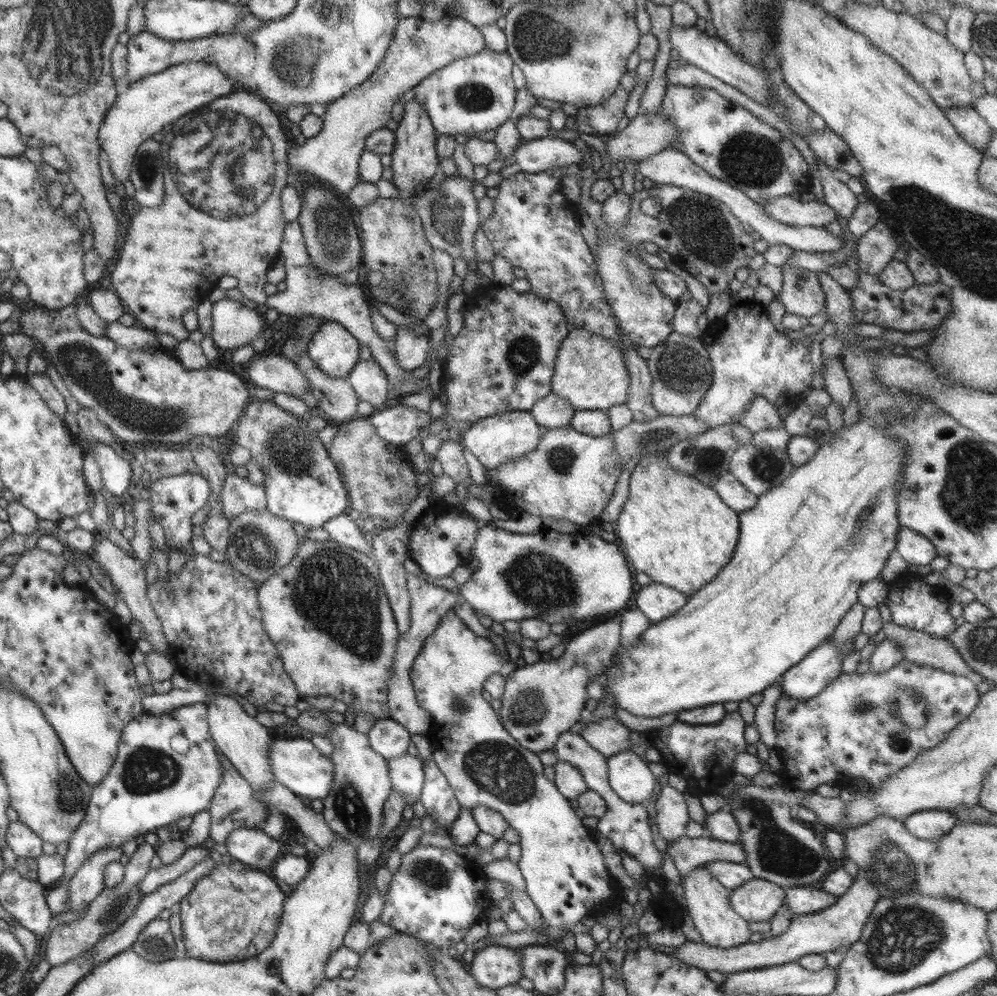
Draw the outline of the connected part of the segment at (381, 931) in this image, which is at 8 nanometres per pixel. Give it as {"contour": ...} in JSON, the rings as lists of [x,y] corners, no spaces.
{"contour":[[[380,920],[359,921],[349,926],[344,938],[344,947],[361,955],[374,944],[386,941],[392,934],[398,934],[398,931]]]}

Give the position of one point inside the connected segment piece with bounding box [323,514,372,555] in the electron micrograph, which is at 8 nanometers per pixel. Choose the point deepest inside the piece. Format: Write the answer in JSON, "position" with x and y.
{"position":[342,529]}

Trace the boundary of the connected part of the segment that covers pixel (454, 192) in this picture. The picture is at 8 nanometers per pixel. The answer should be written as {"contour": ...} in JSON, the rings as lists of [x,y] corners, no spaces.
{"contour":[[[460,174],[454,177],[446,176],[440,187],[434,190],[426,188],[411,198],[423,222],[426,238],[433,248],[448,253],[453,260],[464,259],[469,267],[479,262],[474,246],[474,235],[481,228],[481,223],[478,199],[472,193],[474,183],[476,182]]]}

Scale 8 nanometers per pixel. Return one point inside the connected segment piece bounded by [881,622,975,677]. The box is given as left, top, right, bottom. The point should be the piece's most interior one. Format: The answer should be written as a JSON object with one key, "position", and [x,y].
{"position":[918,646]}

